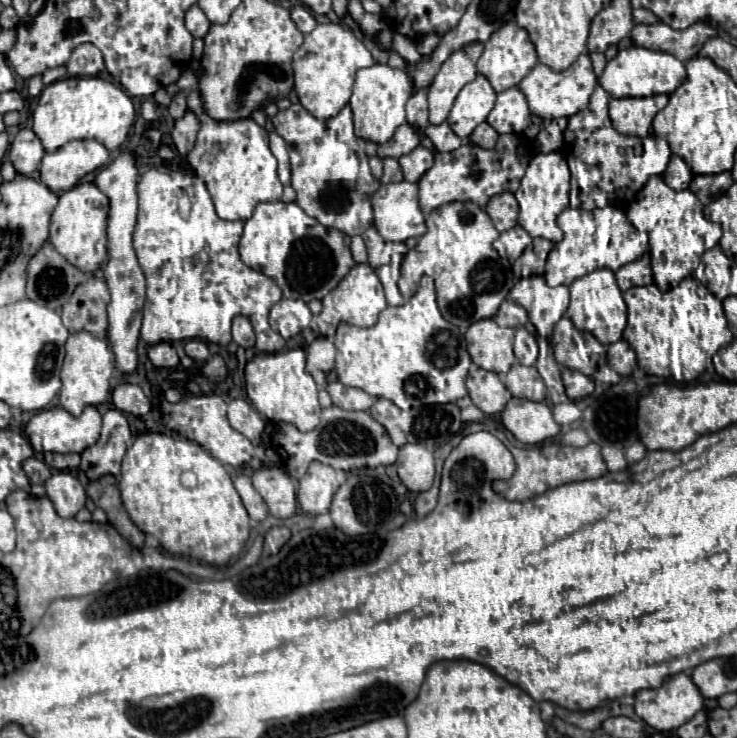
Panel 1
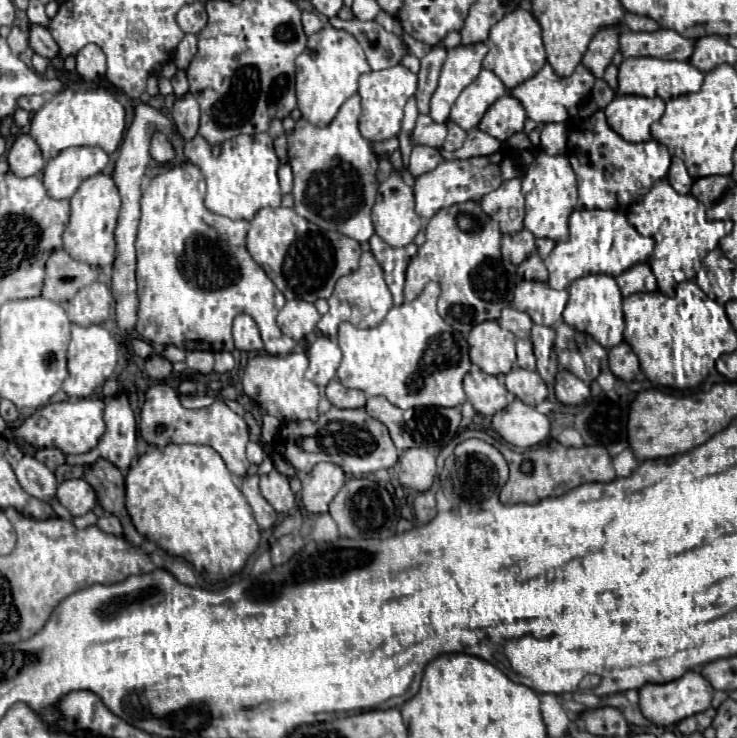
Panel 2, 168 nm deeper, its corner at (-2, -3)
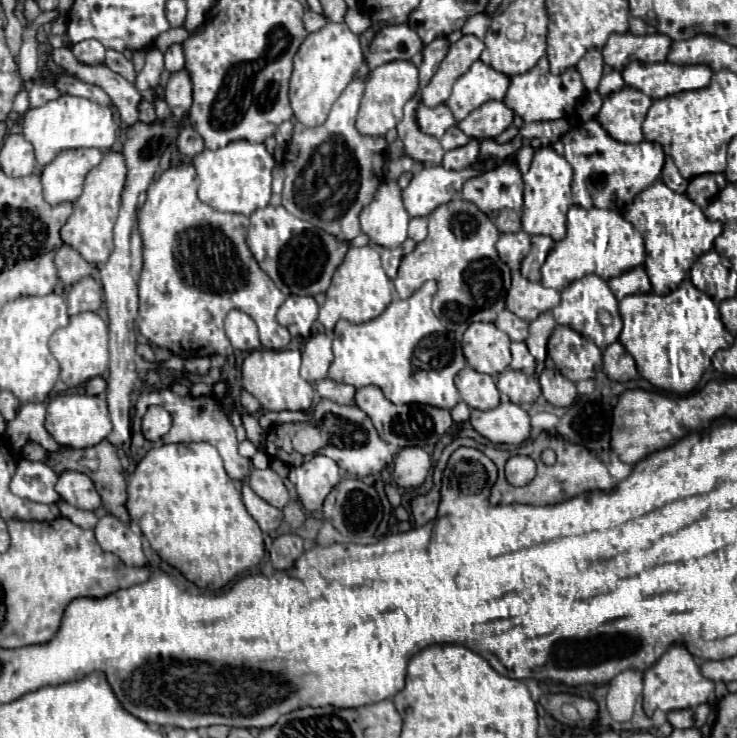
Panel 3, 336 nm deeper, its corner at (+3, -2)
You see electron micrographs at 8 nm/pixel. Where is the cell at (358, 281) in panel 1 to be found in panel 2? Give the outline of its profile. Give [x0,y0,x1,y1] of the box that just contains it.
[317,252,393,340]

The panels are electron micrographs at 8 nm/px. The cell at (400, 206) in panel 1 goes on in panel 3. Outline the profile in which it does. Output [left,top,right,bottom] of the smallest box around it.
[360,181,410,249]

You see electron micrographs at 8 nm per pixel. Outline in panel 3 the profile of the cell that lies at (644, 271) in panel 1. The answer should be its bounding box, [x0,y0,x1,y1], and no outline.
[608,267,650,301]

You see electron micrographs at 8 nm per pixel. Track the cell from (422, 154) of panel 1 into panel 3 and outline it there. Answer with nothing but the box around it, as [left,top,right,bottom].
[396,99,444,165]

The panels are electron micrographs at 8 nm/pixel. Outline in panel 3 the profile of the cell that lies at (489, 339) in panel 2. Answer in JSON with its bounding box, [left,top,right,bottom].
[462,323,510,375]

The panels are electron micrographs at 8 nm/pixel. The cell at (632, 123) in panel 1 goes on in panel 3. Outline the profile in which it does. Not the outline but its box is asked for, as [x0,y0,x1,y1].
[598,87,652,143]

